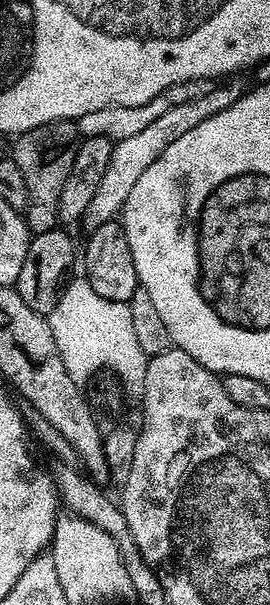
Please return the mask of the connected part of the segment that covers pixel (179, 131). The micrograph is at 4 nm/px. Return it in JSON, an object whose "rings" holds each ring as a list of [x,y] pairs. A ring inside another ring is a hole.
{"rings":[[[237,79],[230,80],[228,83],[214,84],[211,95],[203,95],[199,99],[179,103],[179,107],[171,107],[171,111],[159,115],[159,119],[155,119],[155,123],[151,123],[143,131],[138,131],[136,135],[116,142],[111,151],[111,163],[107,163],[107,171],[103,175],[103,180],[95,190],[95,196],[91,198],[91,207],[87,207],[85,212],[83,225],[86,225],[86,230],[92,231],[103,223],[114,220],[125,208],[127,195],[131,195],[139,175],[143,175],[143,171],[147,171],[147,167],[151,167],[151,163],[155,163],[155,159],[159,159],[159,155],[163,155],[163,151],[167,151],[167,147],[171,147],[175,139],[187,135],[191,127],[199,127],[203,119],[211,115],[219,115],[219,111],[227,111],[231,103],[241,98],[242,92],[243,86],[237,82]],[[229,83],[230,85],[225,85]]]}

